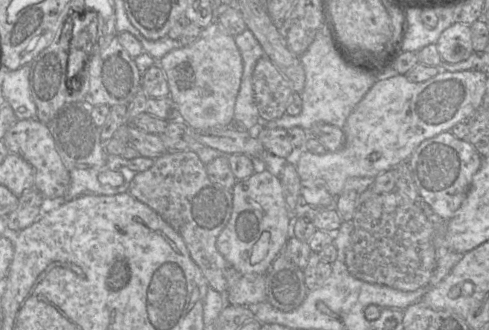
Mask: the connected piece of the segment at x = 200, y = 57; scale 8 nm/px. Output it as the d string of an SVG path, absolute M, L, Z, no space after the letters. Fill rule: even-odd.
M213 20L202 28L199 38L188 46L173 49L160 58L170 97L182 121L194 129L234 126L234 107L242 76L242 58L234 36Z

